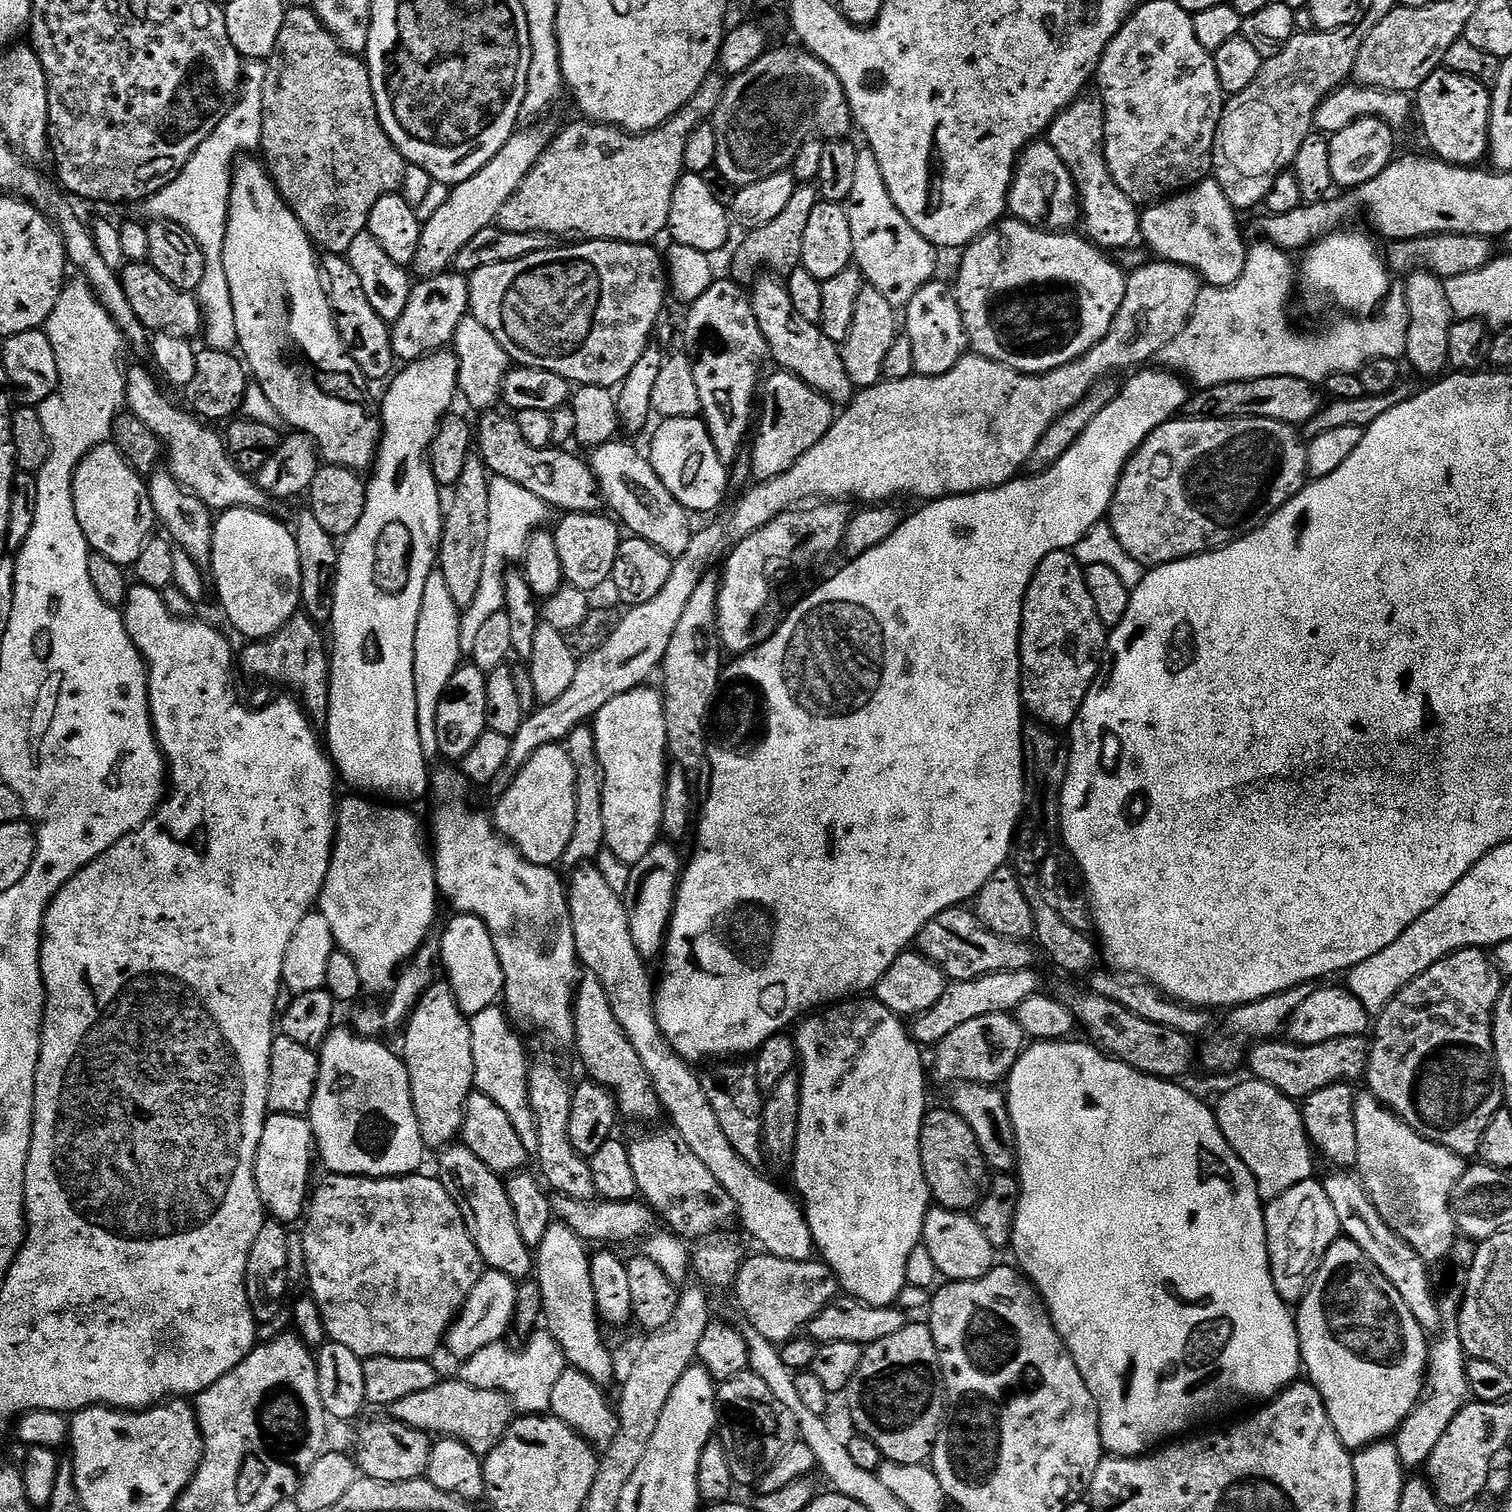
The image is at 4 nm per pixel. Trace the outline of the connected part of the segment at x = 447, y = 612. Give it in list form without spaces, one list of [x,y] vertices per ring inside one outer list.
[[[438,570],[432,572],[426,582],[426,594],[422,598],[422,614],[418,618],[418,634],[414,650],[418,730],[422,738],[424,756],[430,762],[440,756],[438,730],[436,729],[440,703],[448,688],[450,678],[454,678],[454,674],[462,666],[462,660],[460,660],[460,616],[462,616],[462,610],[450,596],[450,586],[446,586],[446,578]]]

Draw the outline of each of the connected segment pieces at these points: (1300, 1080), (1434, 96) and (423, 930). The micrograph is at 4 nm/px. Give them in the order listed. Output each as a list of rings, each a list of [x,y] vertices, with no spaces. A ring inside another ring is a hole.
[[[1364,1036],[1330,1038],[1330,1042],[1317,1044],[1293,1044],[1284,1038],[1273,1038],[1257,1043],[1247,1053],[1246,1068],[1255,1079],[1274,1086],[1291,1100],[1302,1102],[1318,1090],[1326,1090],[1335,1084],[1355,1085],[1368,1075],[1368,1059],[1371,1043]]]
[[[1437,70],[1422,82],[1414,96],[1414,112],[1420,116],[1424,136],[1433,153],[1447,164],[1476,166],[1490,152],[1488,131],[1492,117],[1492,94],[1489,85],[1460,72]]]
[[[352,796],[345,804],[343,801],[342,815],[338,820],[338,835],[334,841],[334,851],[332,853],[332,861],[330,862],[330,870],[326,874],[324,889],[320,892],[318,911],[321,916],[326,918],[326,922],[330,922],[330,930],[336,939],[337,949],[339,949],[343,955],[350,957],[350,959],[359,966],[360,977],[364,980],[365,985],[371,989],[380,988],[384,983],[387,985],[393,973],[395,973],[405,961],[415,957],[416,953],[419,952],[421,948],[425,947],[427,940],[424,939],[431,934],[432,927],[436,924],[436,900],[438,901],[438,889],[436,886],[436,866],[433,857],[430,855],[429,845],[428,848],[424,845],[424,832],[420,829],[419,818],[416,817],[414,813],[407,812],[407,810],[404,809],[407,807],[385,806],[383,803],[373,802],[368,798],[363,799],[364,800],[359,800],[358,797]],[[371,956],[388,956],[388,960],[368,961]]]

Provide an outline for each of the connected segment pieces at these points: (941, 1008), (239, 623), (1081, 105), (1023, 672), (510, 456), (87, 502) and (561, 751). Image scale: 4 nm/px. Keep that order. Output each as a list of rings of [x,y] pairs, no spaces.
[[[1032,968],[1017,972],[992,972],[988,976],[980,976],[976,980],[957,980],[949,983],[944,989],[942,998],[930,1010],[911,1021],[910,1031],[913,1040],[921,1046],[935,1046],[946,1038],[958,1026],[965,1022],[974,1022],[974,1018],[982,1018],[999,1012],[1015,1013],[1022,1002],[1041,991],[1040,980],[1035,976]]]
[[[232,508],[228,512],[219,513],[218,519],[215,521],[212,529],[212,566],[210,576],[216,579],[216,592],[220,595],[220,604],[224,607],[224,612],[228,615],[228,620],[241,632],[244,636],[249,636],[247,639],[252,642],[267,641],[269,636],[275,635],[276,632],[283,631],[284,627],[292,621],[293,616],[301,611],[302,605],[300,602],[300,587],[302,586],[302,566],[298,562],[298,546],[296,545],[296,537],[293,529],[288,528],[280,520],[275,520],[274,517],[268,516],[267,511],[259,512],[253,508]]]
[[[1081,95],[1069,106],[1056,115],[1056,121],[1049,126],[1046,139],[1054,146],[1066,166],[1076,179],[1077,189],[1082,197],[1082,224],[1088,227],[1087,235],[1093,244],[1101,250],[1133,247],[1141,235],[1141,209],[1137,201],[1131,200],[1114,180],[1104,157],[1104,131],[1106,114],[1104,101],[1099,95]]]
[[[1071,551],[1050,554],[1038,566],[1024,599],[1020,627],[1020,699],[1033,721],[1052,730],[1067,729],[1076,721],[1089,690],[1097,683],[1100,659],[1106,656],[1109,633],[1102,618],[1098,618],[1098,610],[1094,610],[1094,598],[1090,598],[1090,589],[1086,587],[1085,571],[1085,565]]]
[[[488,410],[481,416],[484,417],[480,420],[480,428],[478,424],[478,448],[484,457],[485,466],[488,467],[488,471],[492,476],[510,478],[510,482],[518,482],[518,486],[530,490],[530,494],[542,498],[542,502],[546,502],[549,509],[556,511],[557,508],[560,514],[569,512],[591,512],[596,514],[605,507],[604,497],[600,495],[600,483],[595,474],[592,473],[591,463],[587,459],[579,460],[574,453],[568,452],[572,450],[565,450],[560,446],[546,448],[530,446],[530,442],[526,442],[524,431],[520,429],[519,423],[513,417],[511,420],[510,417],[503,416],[500,410]]]
[[[115,443],[99,444],[84,455],[82,462],[74,474],[74,514],[78,514],[78,526],[82,526],[82,534],[88,539],[88,547],[92,552],[110,558],[110,562],[121,566],[135,566],[138,554],[146,546],[157,527],[156,511],[152,499],[148,497],[145,477],[138,473],[126,462],[126,458],[116,449]]]
[[[547,744],[539,748],[519,769],[512,785],[504,792],[504,797],[496,804],[494,823],[496,831],[512,844],[532,864],[556,866],[564,860],[564,852],[570,846],[570,838],[576,825],[576,775],[574,762],[570,762],[567,747]]]

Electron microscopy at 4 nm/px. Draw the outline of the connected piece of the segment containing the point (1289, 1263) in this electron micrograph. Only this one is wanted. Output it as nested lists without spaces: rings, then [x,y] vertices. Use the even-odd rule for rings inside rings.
[[[1319,1179],[1298,1182],[1298,1186],[1267,1201],[1264,1208],[1264,1225],[1274,1286],[1285,1304],[1299,1305],[1308,1293],[1308,1288],[1312,1285],[1316,1271],[1320,1269],[1330,1246],[1341,1239],[1342,1233],[1334,1202],[1330,1202]]]

